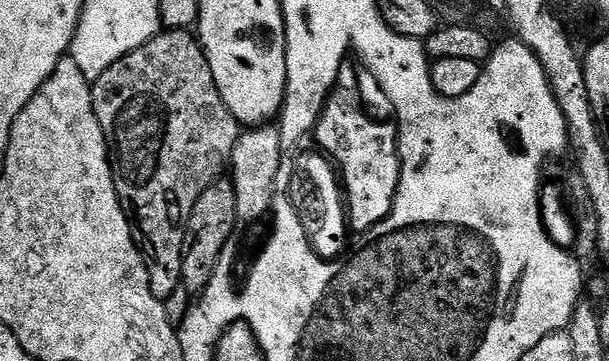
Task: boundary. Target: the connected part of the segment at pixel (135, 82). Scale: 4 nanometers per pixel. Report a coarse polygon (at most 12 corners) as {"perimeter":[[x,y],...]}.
{"perimeter":[[190,31],[93,80],[157,299],[240,124]]}

